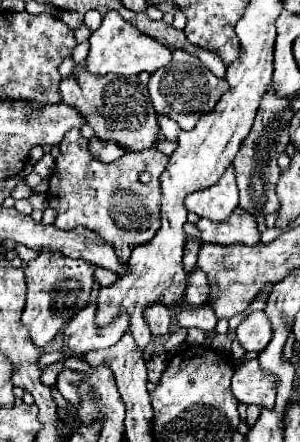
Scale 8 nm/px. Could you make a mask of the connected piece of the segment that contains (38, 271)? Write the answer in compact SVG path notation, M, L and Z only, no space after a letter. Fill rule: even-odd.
M43 249L37 259L33 259L27 269L27 305L23 311L23 325L29 331L33 345L43 349L59 329L63 329L83 307L87 307L93 289L93 265L83 259L71 259L59 251Z

